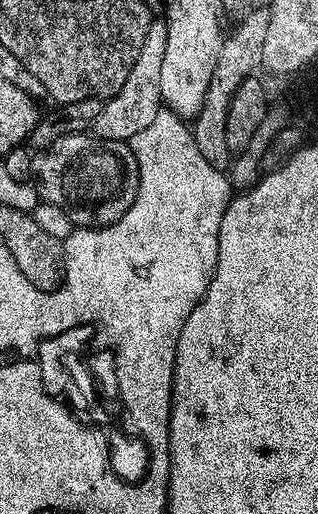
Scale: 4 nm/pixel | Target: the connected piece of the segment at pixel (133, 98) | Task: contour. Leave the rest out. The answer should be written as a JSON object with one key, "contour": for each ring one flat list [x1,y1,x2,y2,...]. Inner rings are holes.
{"contour":[[153,23,148,28,146,43,142,43,142,51,138,51,138,59,134,59,134,67,130,75,126,75,126,83,117,91,115,97,104,101,102,111,98,111,98,119,94,119,91,132,107,141,131,142,138,131,150,127,154,115,162,108,160,84,162,83,162,55,166,51,166,28,163,24]]}

